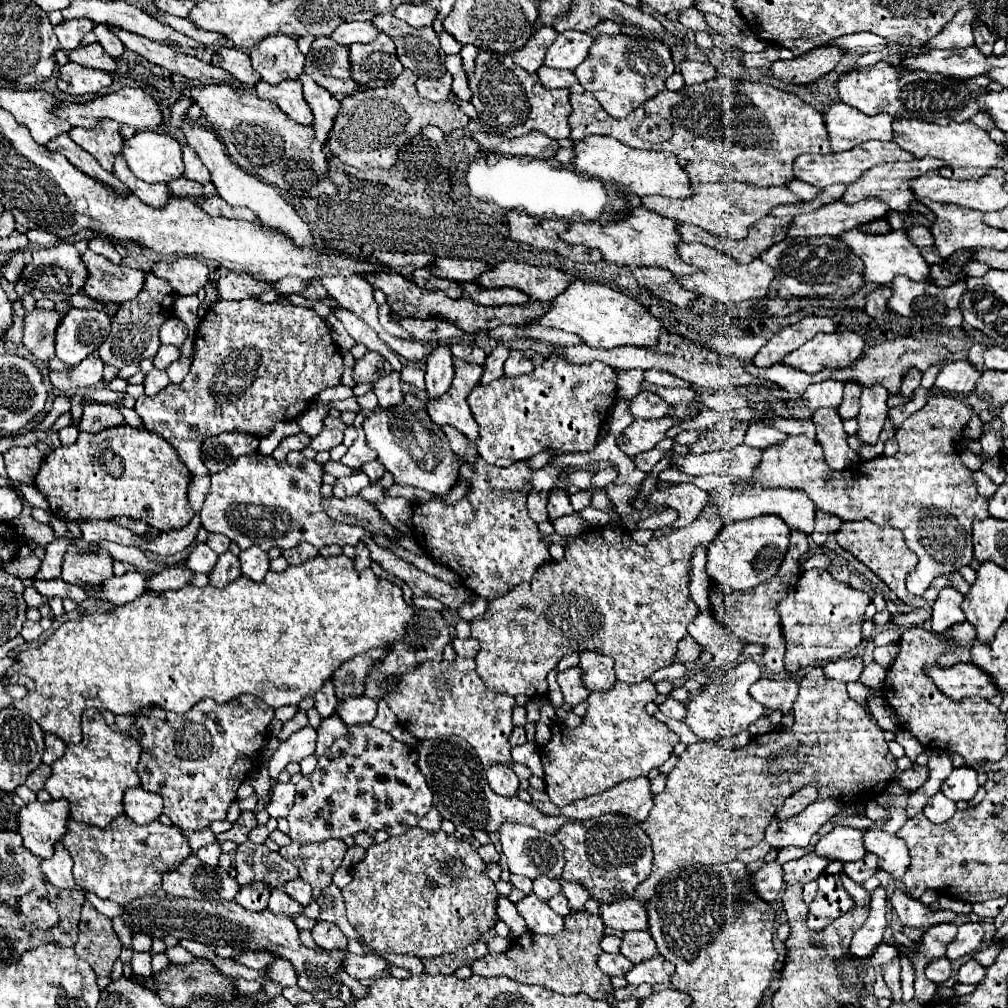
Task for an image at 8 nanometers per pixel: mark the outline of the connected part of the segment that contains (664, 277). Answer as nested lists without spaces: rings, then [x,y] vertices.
[[[652,266],[650,268],[638,268],[638,270],[634,270],[634,276],[642,288],[650,290],[654,296],[668,300],[680,308],[688,308],[690,302],[700,298],[698,292],[684,290],[682,284],[678,282],[678,278],[664,268],[652,268]]]

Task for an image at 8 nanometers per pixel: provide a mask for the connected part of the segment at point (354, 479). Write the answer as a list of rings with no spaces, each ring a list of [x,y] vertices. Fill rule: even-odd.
[[[356,472],[348,478],[338,478],[334,484],[334,496],[336,498],[346,498],[346,496],[356,496],[362,488],[370,484],[368,476],[364,472]]]

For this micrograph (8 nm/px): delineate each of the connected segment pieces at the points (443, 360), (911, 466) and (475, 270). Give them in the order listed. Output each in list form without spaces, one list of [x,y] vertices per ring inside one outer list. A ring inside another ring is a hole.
[[[438,346],[426,360],[426,394],[428,400],[436,400],[448,392],[454,378],[452,352],[448,346]]]
[[[932,396],[928,404],[896,432],[896,438],[904,442],[898,442],[900,448],[892,458],[880,456],[852,470],[832,472],[832,480],[822,478],[822,474],[830,470],[822,460],[822,446],[802,434],[788,436],[786,442],[764,452],[752,484],[804,490],[820,510],[832,512],[842,520],[866,518],[874,524],[890,524],[902,530],[906,546],[918,556],[916,570],[908,576],[906,586],[912,594],[924,594],[934,578],[972,562],[972,522],[990,516],[988,500],[978,494],[972,470],[964,466],[956,446],[956,434],[966,428],[972,416],[976,416],[976,412],[970,404],[964,404],[964,400]]]
[[[440,258],[428,268],[434,276],[456,280],[456,282],[476,282],[478,276],[490,266],[480,260],[462,260],[462,258]]]

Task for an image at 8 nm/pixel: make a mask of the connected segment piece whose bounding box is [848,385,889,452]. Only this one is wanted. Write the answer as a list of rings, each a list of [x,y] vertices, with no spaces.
[[[879,385],[864,388],[860,396],[860,414],[858,414],[858,436],[850,436],[848,444],[854,452],[860,450],[862,444],[876,444],[878,436],[884,428],[884,420],[888,414],[888,391]]]

